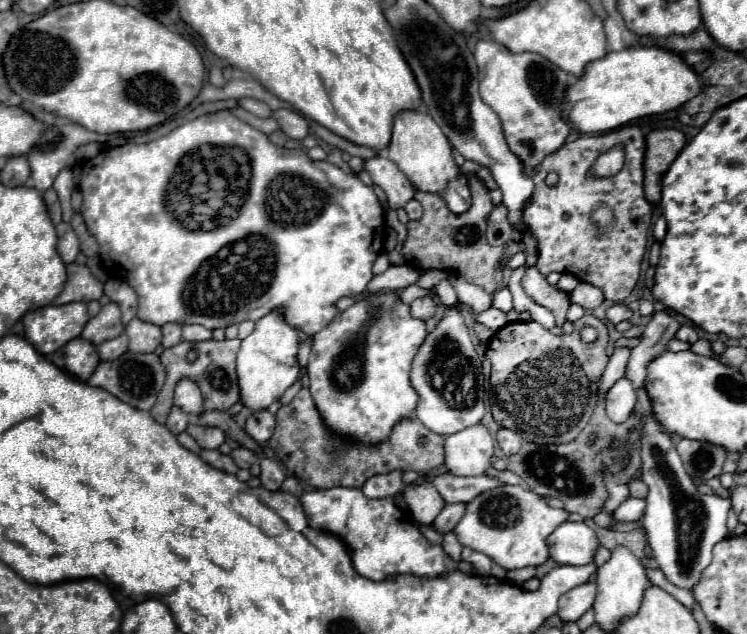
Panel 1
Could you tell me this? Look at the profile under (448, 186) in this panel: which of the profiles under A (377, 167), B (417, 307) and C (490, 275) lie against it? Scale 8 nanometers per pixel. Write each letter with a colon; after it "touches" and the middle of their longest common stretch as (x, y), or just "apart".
A: touches (399, 168)
B: apart
C: touches (445, 200)

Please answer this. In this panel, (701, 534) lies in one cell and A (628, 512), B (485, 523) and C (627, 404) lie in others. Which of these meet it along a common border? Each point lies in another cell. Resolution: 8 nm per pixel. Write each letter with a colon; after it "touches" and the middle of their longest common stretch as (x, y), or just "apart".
A: touches (644, 510)
B: apart
C: touches (637, 400)

